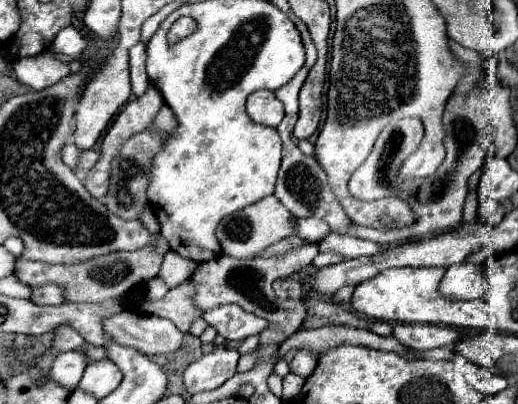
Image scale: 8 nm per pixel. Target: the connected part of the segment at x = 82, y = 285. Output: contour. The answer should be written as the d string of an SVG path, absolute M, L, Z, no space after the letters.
M145 247L144 252L125 252L128 256L128 264L116 262L116 252L100 258L92 258L82 264L68 264L68 266L58 266L58 264L44 264L44 262L32 262L26 258L16 260L16 276L28 284L28 286L38 286L44 282L56 282L64 286L64 296L68 302L104 302L108 298L118 298L128 292L132 286L144 282L144 270L160 270L162 266L162 256L154 248Z

